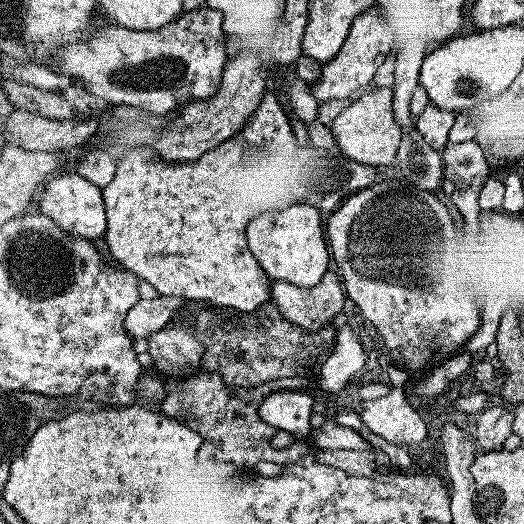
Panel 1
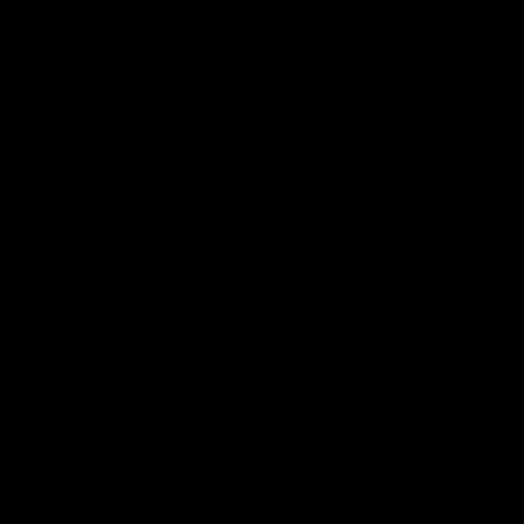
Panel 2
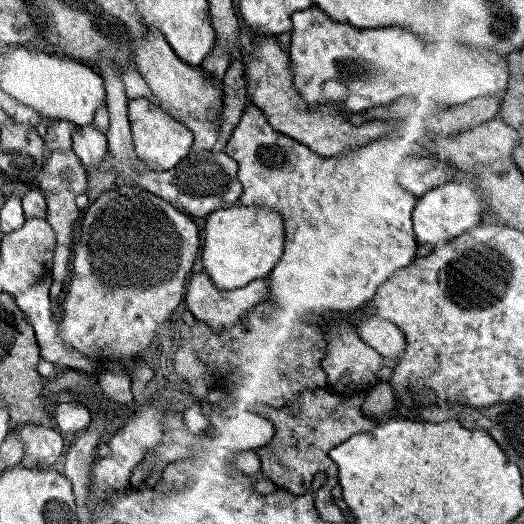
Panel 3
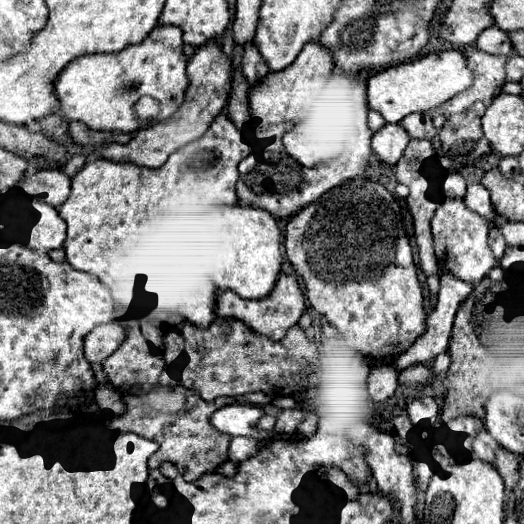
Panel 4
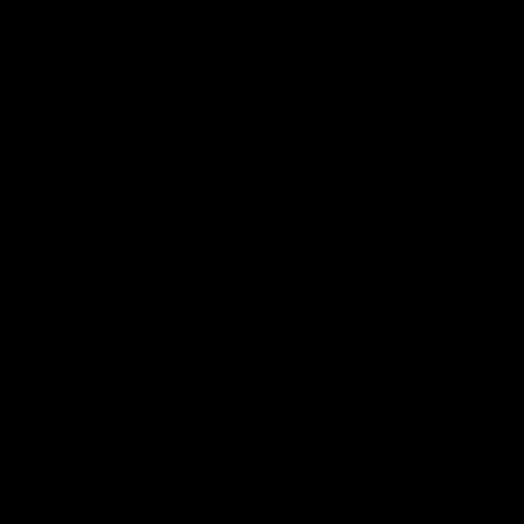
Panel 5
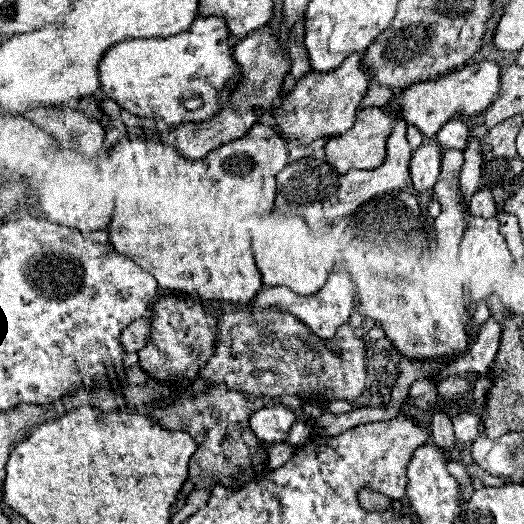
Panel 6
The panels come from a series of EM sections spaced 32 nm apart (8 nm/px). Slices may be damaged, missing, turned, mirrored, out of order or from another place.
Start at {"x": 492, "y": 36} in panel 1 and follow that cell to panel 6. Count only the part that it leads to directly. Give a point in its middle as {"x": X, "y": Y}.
{"x": 428, "y": 105}

